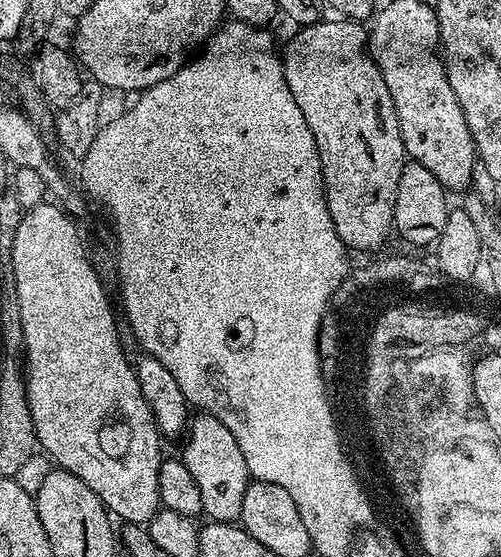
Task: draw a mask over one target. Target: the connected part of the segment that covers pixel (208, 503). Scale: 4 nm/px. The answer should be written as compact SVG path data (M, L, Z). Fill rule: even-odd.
M199 413L193 417L189 438L182 449L182 461L200 490L202 512L214 521L222 522L218 524L239 521L251 477L244 454L229 431L212 417Z

